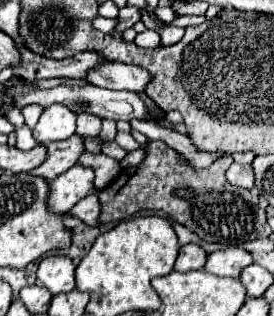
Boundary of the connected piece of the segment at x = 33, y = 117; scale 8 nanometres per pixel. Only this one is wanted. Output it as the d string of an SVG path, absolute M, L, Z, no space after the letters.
M29 105L29 107L23 107L21 113L23 113L23 117L25 117L25 125L27 125L29 129L33 129L33 127L37 125L43 109L41 109L39 105Z

